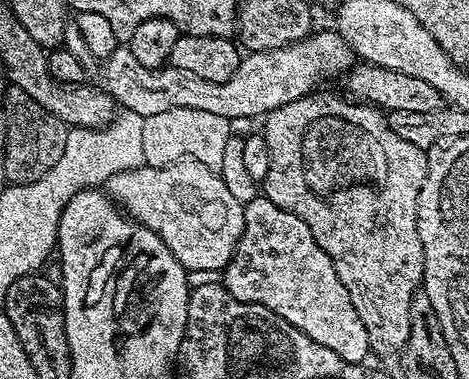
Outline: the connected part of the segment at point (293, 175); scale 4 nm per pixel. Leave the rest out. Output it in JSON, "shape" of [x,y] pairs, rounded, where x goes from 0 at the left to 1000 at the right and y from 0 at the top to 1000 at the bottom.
{"shape":[[[672,237],[659,253],[640,259],[631,269],[614,269],[588,290],[569,296],[563,309],[563,356],[571,380],[571,406],[578,427],[571,459],[554,478],[557,504],[582,538],[597,544],[597,554],[614,554],[665,607],[665,628],[708,681],[708,702],[716,702],[716,723],[725,723],[725,744],[733,744],[733,765],[751,786],[751,807],[759,807],[759,828],[768,828],[768,850],[776,850],[776,871],[785,871],[785,902],[800,931],[814,939],[832,939],[855,931],[870,902],[870,871],[874,868],[874,821],[878,818],[878,786],[900,760],[900,726],[904,723],[904,660],[891,615],[891,525],[896,501],[904,491],[908,467],[908,401],[898,391],[878,385],[878,375],[861,375],[844,343],[832,338],[825,298],[797,277],[765,269],[736,251],[719,253],[712,243],[684,243]]]}

